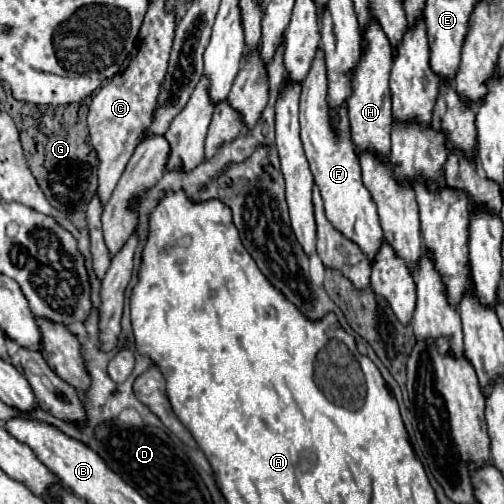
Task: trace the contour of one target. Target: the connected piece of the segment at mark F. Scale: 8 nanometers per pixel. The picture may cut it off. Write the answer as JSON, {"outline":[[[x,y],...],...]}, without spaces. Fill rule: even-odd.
{"outline":[[[317,51],[315,63],[303,81],[301,87],[301,113],[299,113],[299,123],[301,123],[301,141],[305,147],[305,155],[309,161],[309,169],[313,173],[315,185],[321,191],[321,197],[325,201],[325,213],[331,225],[345,235],[349,241],[353,241],[363,255],[369,257],[373,263],[375,255],[381,251],[383,245],[383,229],[379,225],[377,209],[375,203],[371,201],[369,191],[363,187],[361,181],[361,167],[359,159],[355,155],[355,147],[351,147],[351,135],[349,135],[349,123],[347,123],[347,109],[343,107],[341,111],[341,123],[339,123],[339,135],[335,135],[329,127],[327,119],[327,71],[323,67],[323,51]]]}

